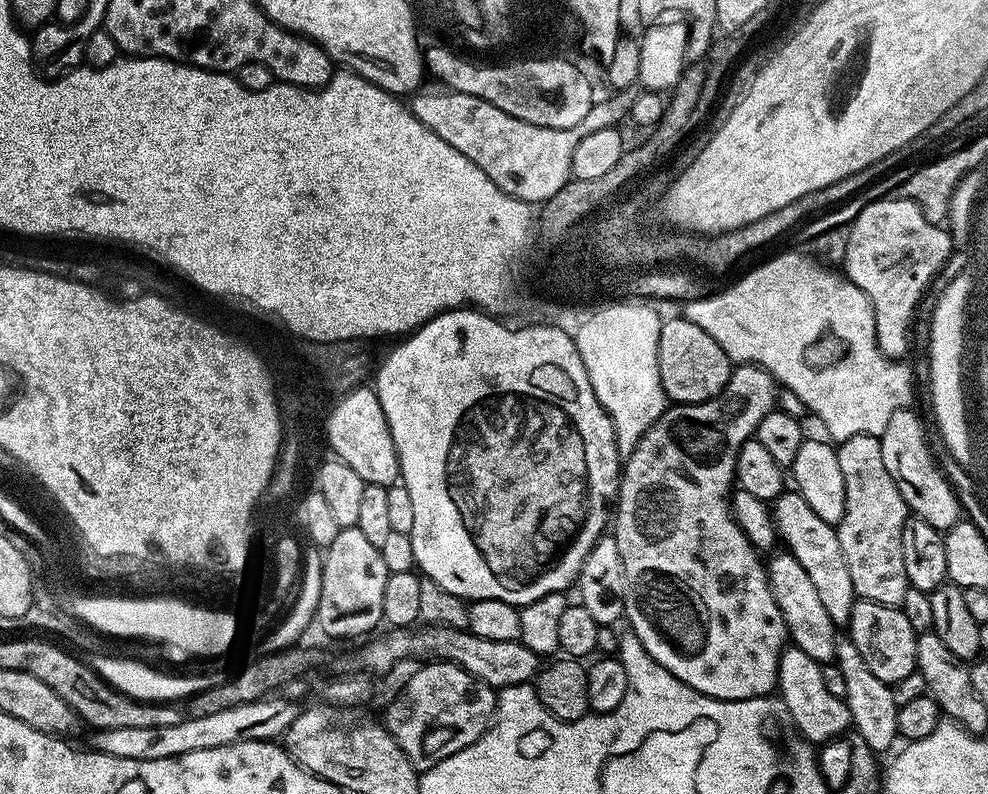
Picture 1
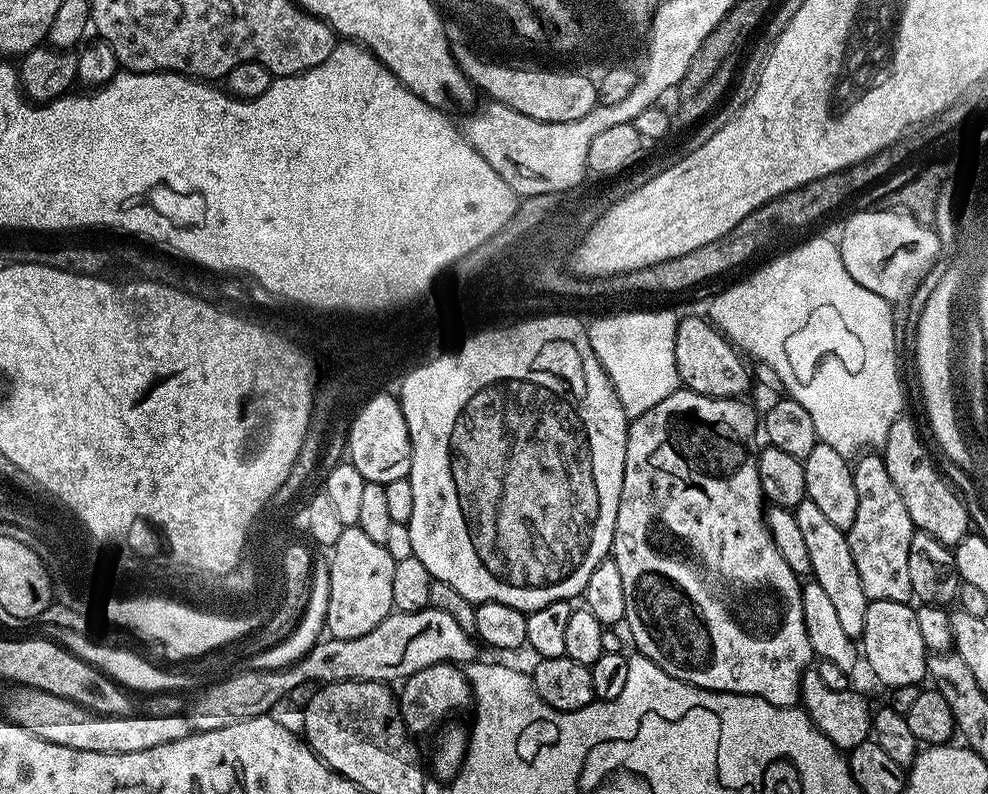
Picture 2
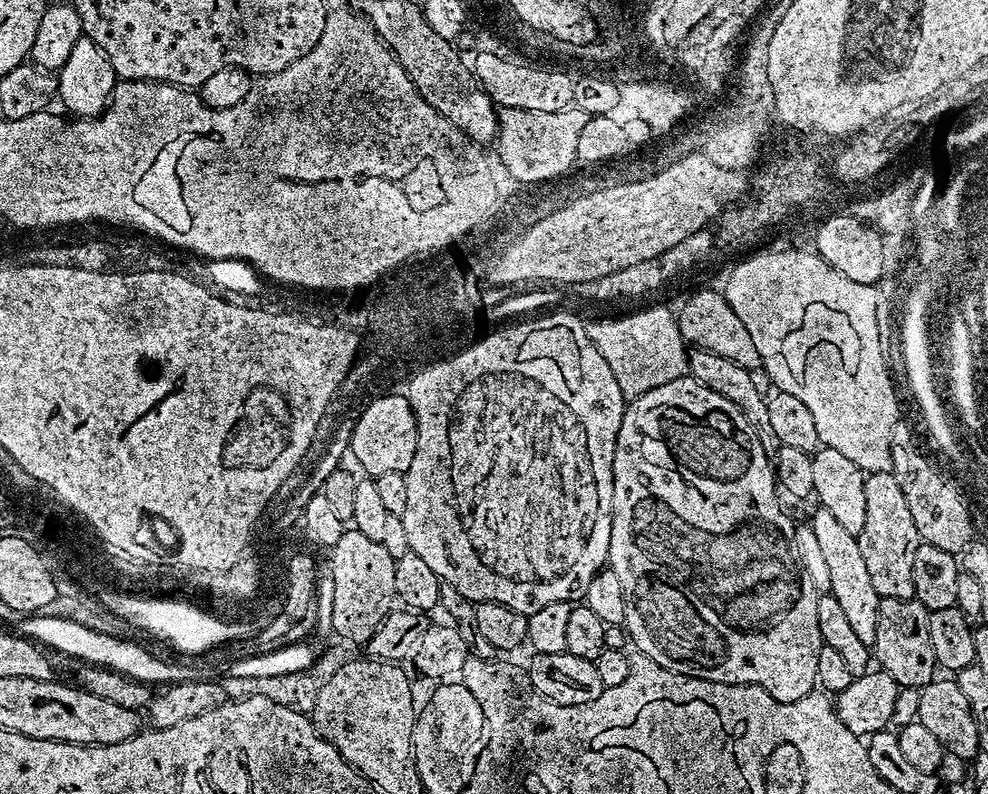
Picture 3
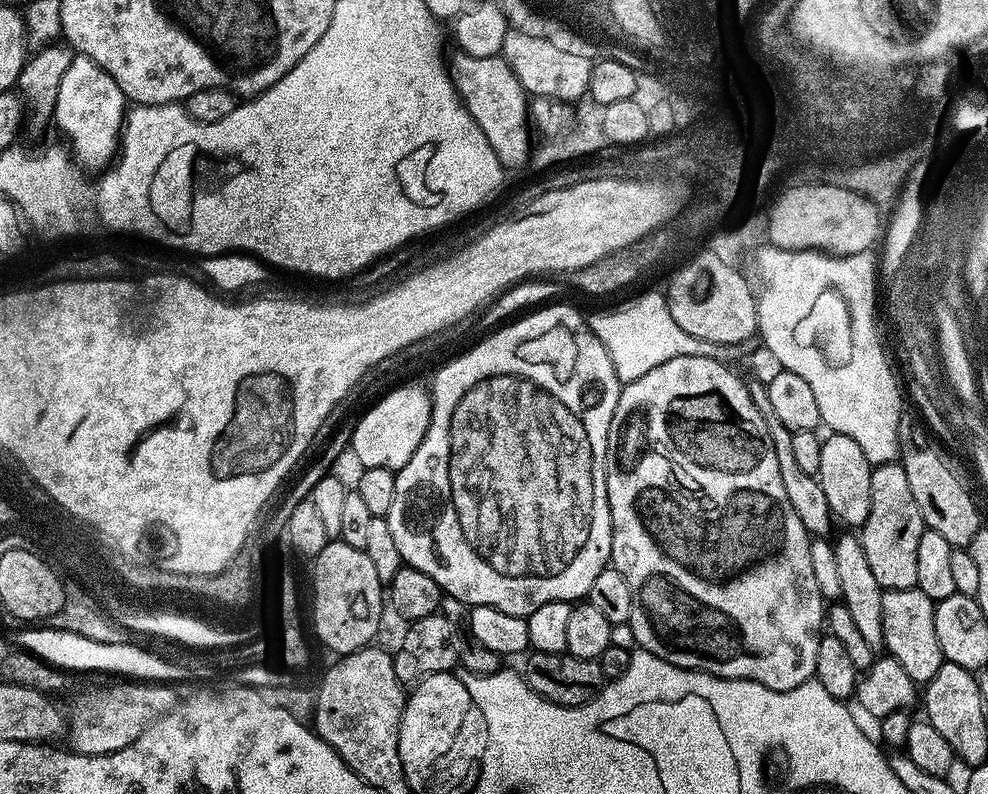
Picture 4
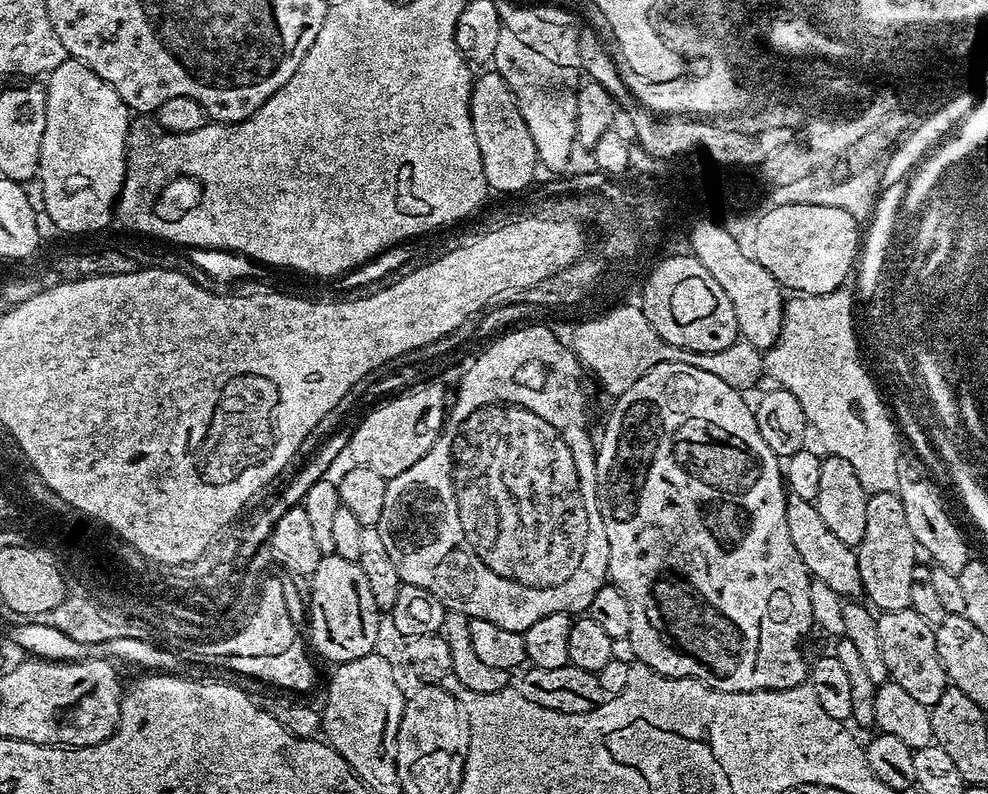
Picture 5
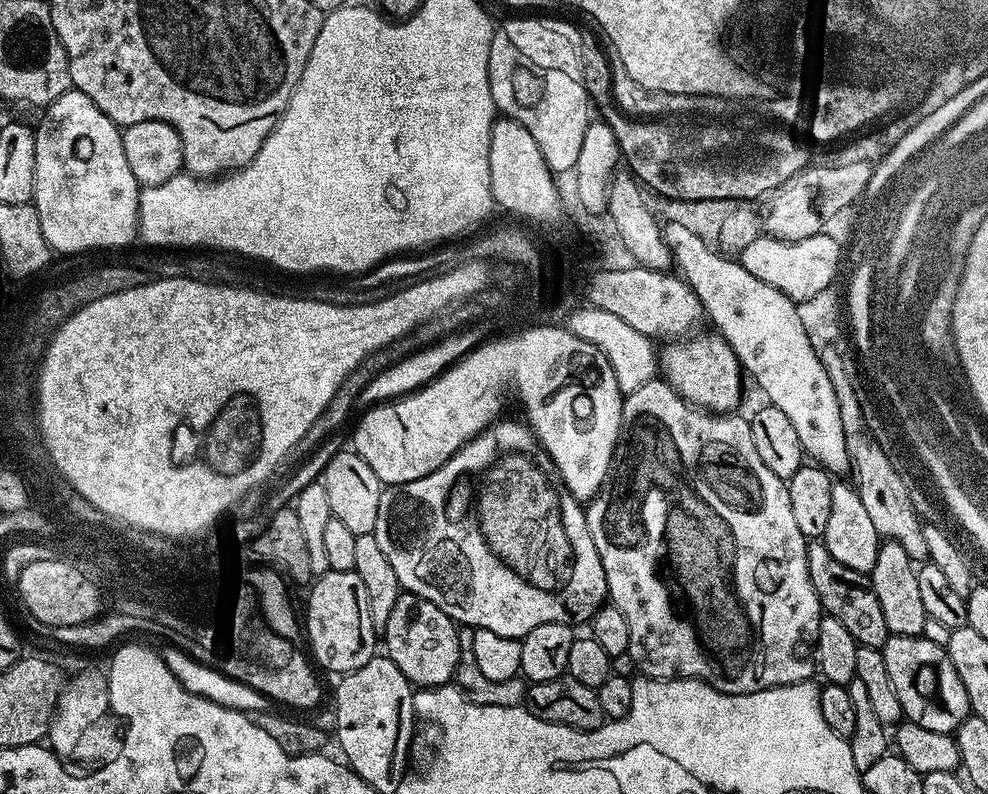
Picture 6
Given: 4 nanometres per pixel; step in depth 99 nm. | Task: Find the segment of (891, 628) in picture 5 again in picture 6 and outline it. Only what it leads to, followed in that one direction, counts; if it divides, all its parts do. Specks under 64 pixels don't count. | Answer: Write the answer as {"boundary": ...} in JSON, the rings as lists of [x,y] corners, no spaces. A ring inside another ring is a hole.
{"boundary":[[[889,635],[882,653],[894,694],[901,703],[903,719],[925,730],[955,733],[970,715],[970,705],[966,686],[962,686],[962,678],[958,678],[958,670],[954,670],[954,662],[950,662],[947,647],[935,645],[923,635]]]}

